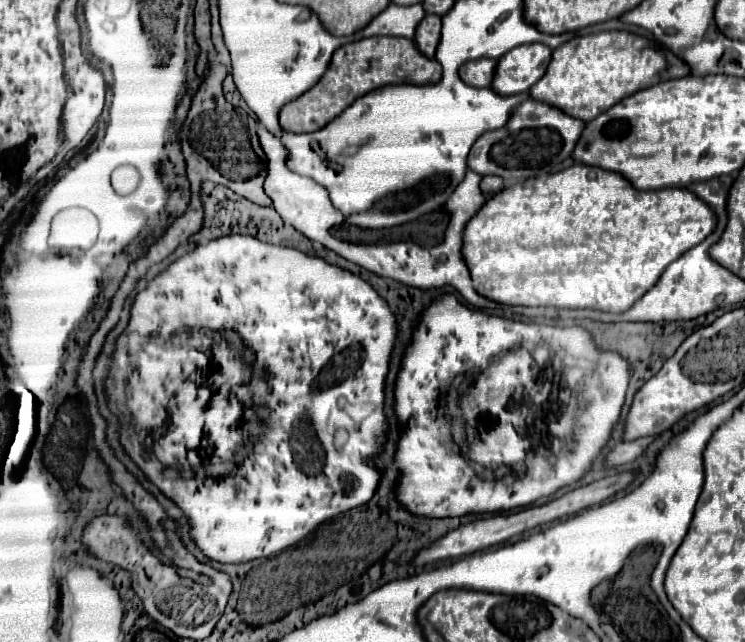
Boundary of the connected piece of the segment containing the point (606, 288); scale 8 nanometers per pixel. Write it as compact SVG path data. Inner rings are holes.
M573 164L567 170L561 170L557 174L541 176L541 178L531 178L525 182L517 182L513 186L507 186L499 190L493 198L489 198L475 214L469 218L463 230L463 244L461 244L461 254L463 260L469 268L473 288L487 300L499 302L499 304L509 304L509 306L555 306L555 308L591 308L591 310L601 310L601 312L625 312L629 310L661 276L661 272L683 252L693 248L695 244L703 242L709 234L711 228L715 228L715 214L703 200L695 200L691 192L685 188L661 188L661 190L649 190L641 192L635 190L623 176L615 172L607 172L601 168L593 166L583 166L583 164Z

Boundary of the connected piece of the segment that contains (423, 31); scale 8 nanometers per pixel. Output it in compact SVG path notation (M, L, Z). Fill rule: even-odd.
M427 14L415 32L415 44L419 48L419 52L423 52L423 56L433 58L437 44L441 38L441 18L435 14Z

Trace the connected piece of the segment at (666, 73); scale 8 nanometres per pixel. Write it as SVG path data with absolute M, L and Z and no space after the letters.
M599 32L583 38L573 38L551 52L551 62L545 76L529 88L529 96L545 102L573 118L591 122L599 116L599 110L615 106L625 96L653 86L655 82L665 82L673 78L683 78L689 74L689 66L679 60L671 50L651 46L643 36L631 32Z

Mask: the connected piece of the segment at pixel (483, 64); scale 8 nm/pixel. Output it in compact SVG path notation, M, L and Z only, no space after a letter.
M491 58L469 60L459 68L459 76L469 86L487 88L487 86L491 86L491 80L495 74L495 64L497 64L497 60L491 60Z

